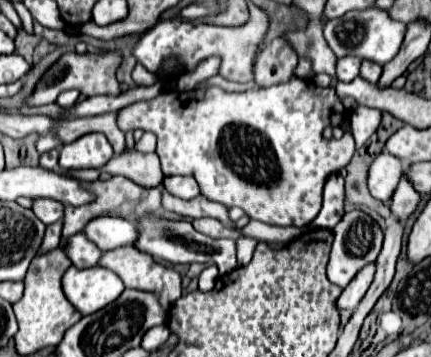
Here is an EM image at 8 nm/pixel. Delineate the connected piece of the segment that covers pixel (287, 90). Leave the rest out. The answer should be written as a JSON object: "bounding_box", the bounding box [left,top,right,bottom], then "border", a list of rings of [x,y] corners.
{"bounding_box":[117,77,355,227],"border":[[[291,77],[291,81],[287,83],[279,83],[279,85],[271,85],[265,89],[253,89],[253,91],[245,91],[245,93],[227,93],[219,87],[209,87],[209,89],[195,89],[195,91],[187,91],[187,93],[159,93],[155,99],[151,101],[139,101],[133,103],[129,107],[123,107],[117,111],[117,125],[127,131],[127,129],[143,129],[143,131],[151,131],[157,135],[157,155],[161,159],[161,171],[163,175],[189,175],[195,177],[195,181],[199,183],[201,195],[211,199],[211,201],[219,201],[227,207],[241,207],[247,211],[247,215],[251,219],[269,223],[269,225],[295,225],[295,227],[305,227],[309,225],[319,209],[321,209],[321,195],[323,195],[323,185],[327,181],[327,177],[331,173],[341,171],[353,157],[355,153],[355,143],[341,143],[341,141],[325,141],[323,139],[323,129],[329,127],[333,123],[333,127],[345,123],[345,107],[341,105],[341,99],[337,97],[335,89],[331,87],[317,87],[315,83],[307,81],[307,79],[299,79],[299,77]]]}

